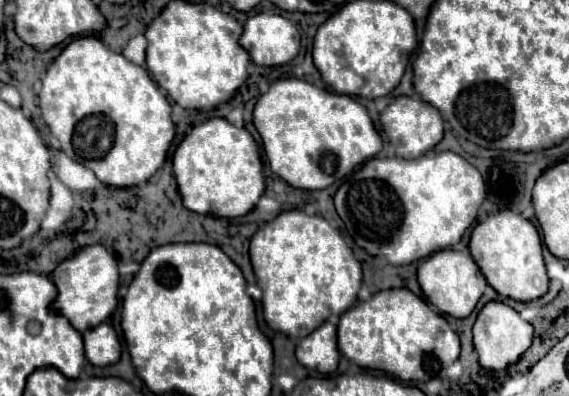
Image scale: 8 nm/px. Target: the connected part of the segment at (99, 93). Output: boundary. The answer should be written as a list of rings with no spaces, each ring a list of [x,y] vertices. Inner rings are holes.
[[[80,37],[64,47],[64,51],[54,59],[46,77],[42,79],[38,99],[42,119],[48,123],[50,133],[60,141],[60,149],[70,159],[92,169],[104,185],[132,187],[146,183],[166,161],[168,147],[174,139],[174,123],[170,119],[172,107],[166,95],[150,79],[144,67],[134,65],[124,55],[110,51],[96,37]]]

